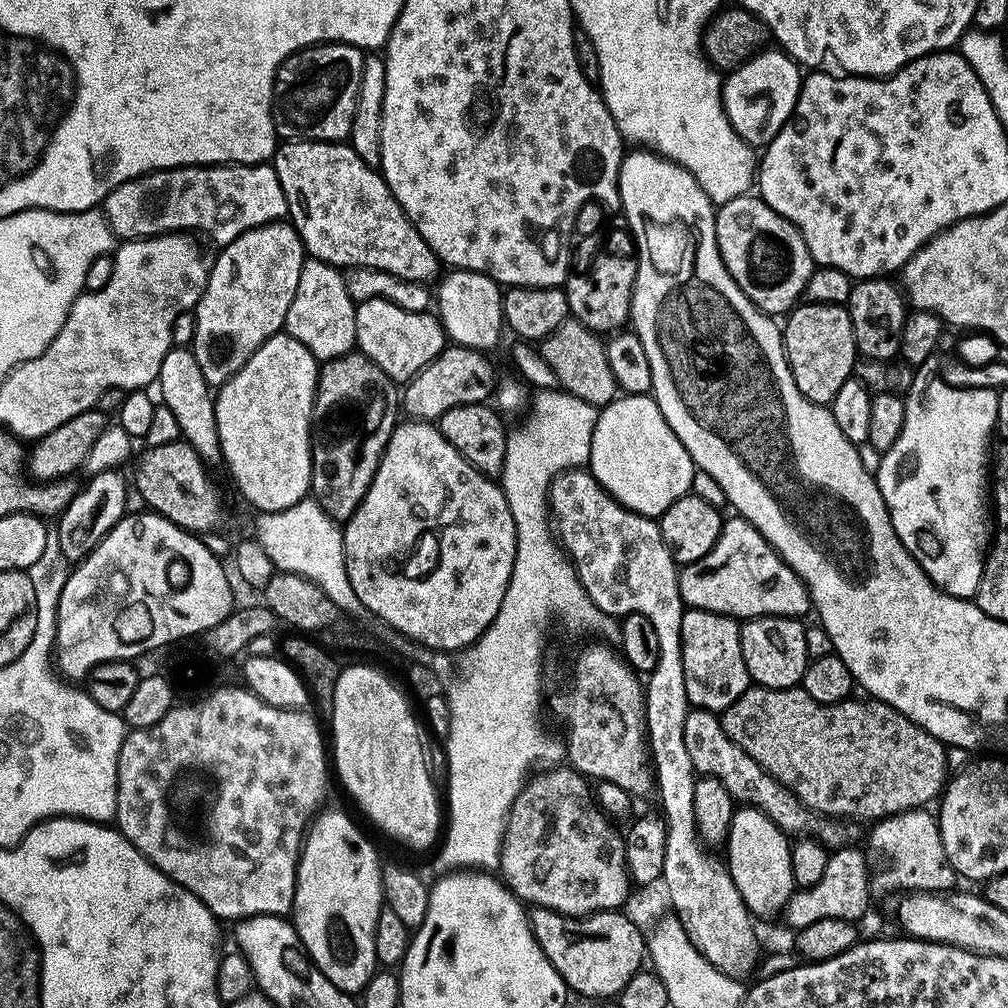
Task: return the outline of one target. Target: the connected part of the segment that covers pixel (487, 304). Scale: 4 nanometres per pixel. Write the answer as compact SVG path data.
M464 269L447 272L439 279L438 290L434 294L438 318L444 326L445 335L459 347L491 352L497 346L501 334L504 334L501 285L481 272Z

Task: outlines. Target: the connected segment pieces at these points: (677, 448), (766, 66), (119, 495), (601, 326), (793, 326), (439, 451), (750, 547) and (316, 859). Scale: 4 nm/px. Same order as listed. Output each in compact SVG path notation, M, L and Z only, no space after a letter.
M627 394L617 395L597 411L587 467L622 507L651 518L659 518L678 498L689 495L692 478L698 471L686 446L670 430L651 395Z
M783 50L768 51L757 52L746 63L731 69L722 80L726 118L735 132L753 146L767 146L776 137L790 118L800 93L801 65Z
M106 471L99 472L91 477L88 485L81 487L77 491L76 496L68 504L68 507L60 513L58 517L58 523L60 523L60 529L58 529L58 535L60 537L60 545L62 550L66 554L66 558L70 562L79 562L84 560L94 550L94 546L98 546L98 542L102 542L102 538L106 538L106 534L110 529L116 525L121 518L129 511L128 508L128 488L130 492L130 484L124 481L123 471Z
M600 260L592 276L569 275L562 287L571 319L582 322L591 332L612 334L623 329L632 315L632 291L636 281L636 260Z
M797 303L782 324L784 353L798 390L810 402L831 405L846 381L853 379L852 367L858 361L854 326L847 307L842 304Z
M411 418L397 423L395 430L390 434L388 449L384 451L384 457L380 459L380 465L374 474L374 482L370 482L370 490L366 490L366 498L362 498L358 510L346 521L342 531L346 574L350 586L354 586L354 594L358 594L362 606L366 606L375 616L394 626L394 630L406 634L409 640L416 640L428 648L435 648L438 652L456 654L475 644L477 638L494 622L514 570L516 553L514 514L510 514L506 494L499 483L479 472L474 466L470 466L470 462L466 462L466 458L462 458L462 454L458 454L458 450L454 450L450 442L446 442L446 438L435 423Z
M733 515L732 520L725 519L720 529L718 542L698 562L685 564L679 569L681 598L688 608L701 608L707 612L717 612L730 616L737 621L752 620L756 616L794 616L804 618L812 608L812 600L808 596L808 588L796 571L758 534L758 530L749 520Z
M321 811L313 819L300 850L300 864L296 868L296 893L290 919L296 925L296 933L304 945L308 959L315 968L338 990L349 994L363 992L378 965L374 954L374 926L378 926L378 914L385 907L382 890L382 859L376 848L364 837L364 832L344 812Z

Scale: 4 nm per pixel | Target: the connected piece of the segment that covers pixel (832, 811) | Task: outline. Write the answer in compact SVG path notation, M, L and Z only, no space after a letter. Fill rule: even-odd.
M750 686L724 713L726 734L762 770L793 789L798 799L815 812L829 818L875 822L913 808L924 808L943 793L950 779L948 748L922 726L910 722L906 714L880 700L849 698L840 704L814 702L803 686L762 688Z

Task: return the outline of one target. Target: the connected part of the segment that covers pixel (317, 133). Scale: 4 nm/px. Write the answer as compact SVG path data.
M325 42L302 48L285 58L276 71L276 81L272 84L272 122L281 141L327 140L344 142L351 137L354 110L358 106L358 86L362 86L362 66L365 53L353 44Z

